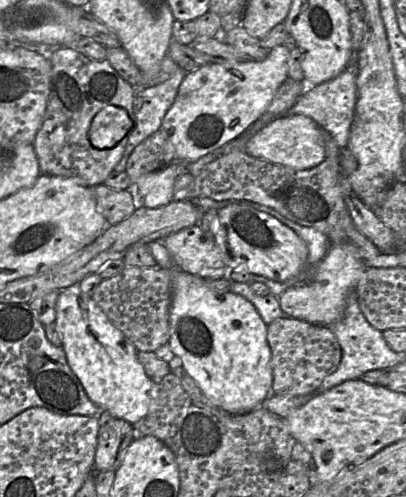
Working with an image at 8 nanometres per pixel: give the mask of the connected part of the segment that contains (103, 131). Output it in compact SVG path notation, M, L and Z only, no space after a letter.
M115 105L106 106L92 119L89 129L90 143L98 149L113 148L134 126L135 122L125 109Z

